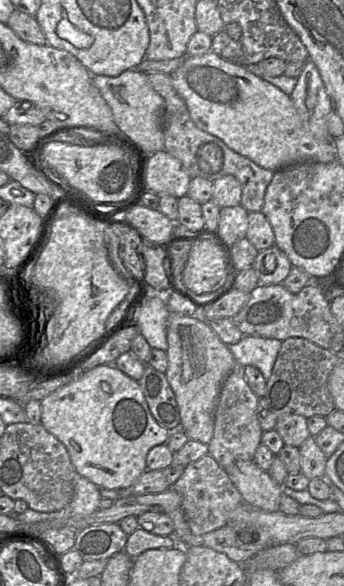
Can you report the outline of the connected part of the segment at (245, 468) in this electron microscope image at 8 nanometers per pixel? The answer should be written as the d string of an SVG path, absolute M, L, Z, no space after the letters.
M252 460L235 463L229 478L238 489L243 502L264 512L279 511L282 486Z

